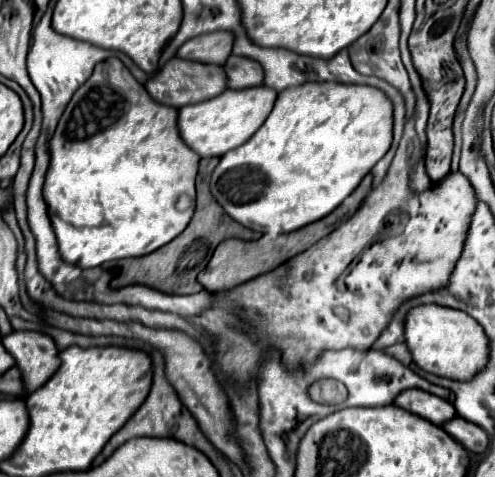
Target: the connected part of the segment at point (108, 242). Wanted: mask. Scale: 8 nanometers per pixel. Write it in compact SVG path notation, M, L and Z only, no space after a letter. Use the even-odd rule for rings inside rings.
M117 56L99 62L89 80L73 94L49 144L51 164L43 188L65 262L73 262L79 268L95 268L109 260L145 256L187 228L193 204L185 212L179 212L175 202L183 192L195 196L199 154L179 136L177 112L173 106L155 102Z

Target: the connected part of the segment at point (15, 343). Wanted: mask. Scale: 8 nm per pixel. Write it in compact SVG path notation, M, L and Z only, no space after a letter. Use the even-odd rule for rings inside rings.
M19 330L3 338L3 346L13 354L23 372L27 394L41 388L61 366L55 340L43 332Z

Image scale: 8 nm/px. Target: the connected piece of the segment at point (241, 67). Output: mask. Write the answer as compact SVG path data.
M231 54L229 60L225 62L225 72L229 78L229 88L233 90L243 90L263 84L263 66L247 56Z

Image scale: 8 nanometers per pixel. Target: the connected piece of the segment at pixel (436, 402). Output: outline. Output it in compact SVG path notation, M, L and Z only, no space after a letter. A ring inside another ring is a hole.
M405 390L405 392L401 392L401 396L395 398L395 404L425 420L431 420L437 426L441 426L457 416L453 404L449 404L447 400L443 400L435 394L423 392L423 390Z

